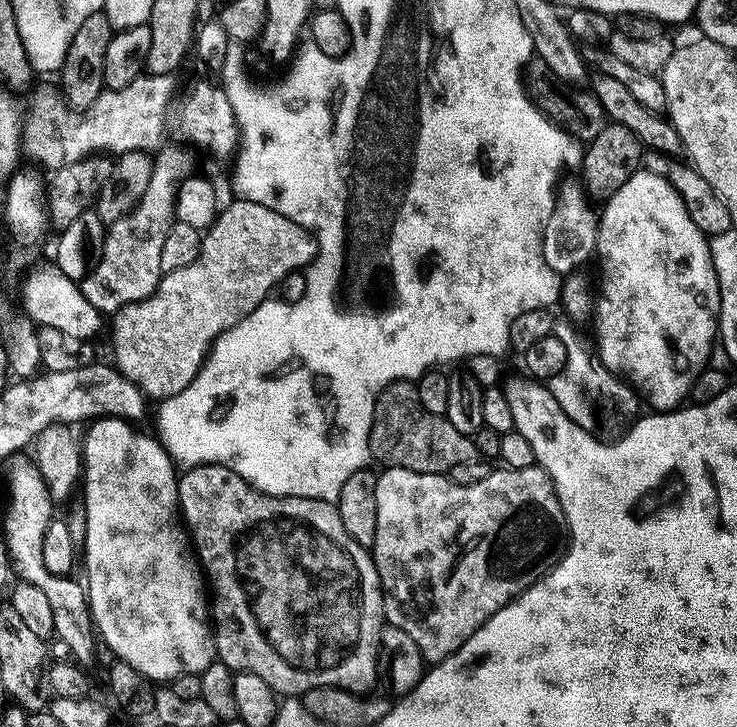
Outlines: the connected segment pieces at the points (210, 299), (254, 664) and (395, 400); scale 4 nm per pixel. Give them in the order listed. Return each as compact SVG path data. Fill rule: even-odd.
M233 199L219 209L215 223L203 233L200 253L190 266L182 270L163 273L160 285L145 298L123 304L111 317L112 356L114 367L134 384L149 401L168 400L174 394L186 390L196 377L212 341L221 332L230 330L242 318L249 316L263 300L269 299L268 292L277 287L286 274L305 269L315 255L315 241L311 232L300 227L274 210L256 202Z
M200 464L197 468L188 468L179 477L180 510L183 523L190 533L194 551L206 573L210 585L210 616L214 621L216 637L216 655L219 663L231 668L233 673L249 672L258 674L266 686L284 698L296 698L315 688L344 688L357 694L367 693L367 688L376 684L376 655L381 655L381 631L385 627L384 591L380 588L380 579L376 564L369 549L363 548L342 526L335 503L314 498L297 496L271 496L260 492L247 484L234 470L221 464Z
M407 380L387 384L377 396L368 450L371 459L375 463L377 460L384 468L405 468L422 474L448 474L454 466L458 466L458 462L470 462L478 456L475 439L454 430L445 417L425 410L422 402L418 402L415 383Z

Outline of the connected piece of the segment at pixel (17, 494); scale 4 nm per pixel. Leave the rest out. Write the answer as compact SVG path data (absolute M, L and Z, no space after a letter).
M16 454L7 461L8 467L8 509L4 512L4 544L6 555L21 581L38 586L46 598L50 598L50 610L54 610L55 639L63 640L70 646L77 661L92 660L97 637L94 635L92 612L88 609L88 593L85 585L68 576L55 576L46 570L42 562L42 538L48 523L54 518L54 501L48 493L42 474L27 455Z

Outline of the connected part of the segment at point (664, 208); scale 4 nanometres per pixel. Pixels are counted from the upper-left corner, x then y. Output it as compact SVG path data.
M637 170L633 175L629 178L629 180L613 192L612 195L607 197L606 202L608 205L605 206L604 212L599 213L598 216L598 227L596 230L596 246L594 249L595 255L598 257L600 255L600 288L598 284L598 295L594 300L594 325L596 324L596 348L600 351L600 356L598 354L598 360L603 367L607 368L609 372L613 374L619 374L639 395L642 397L643 403L644 400L649 404L649 409L652 412L674 412L677 408L681 407L689 399L690 393L692 391L692 384L696 379L699 378L701 372L709 367L710 361L708 359L712 356L712 344L717 343L718 340L718 325L716 319L718 318L718 314L720 313L720 291L718 290L718 278L714 274L714 262L710 258L710 250L708 249L709 237L704 235L702 230L698 230L698 226L694 226L694 218L690 218L690 214L686 210L686 206L682 202L682 198L680 195L674 190L674 186L670 183L666 178L662 178L658 174L654 174L653 172L647 170Z

